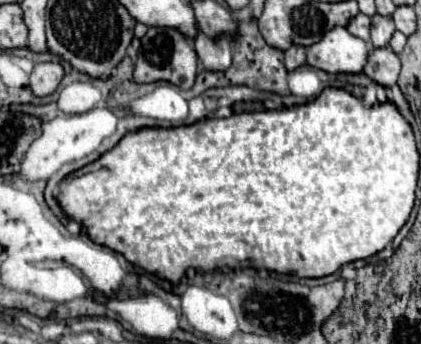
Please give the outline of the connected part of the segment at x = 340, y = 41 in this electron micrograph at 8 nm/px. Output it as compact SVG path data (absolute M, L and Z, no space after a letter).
M333 27L329 33L325 33L325 37L321 37L321 41L317 41L317 45L307 49L307 63L327 73L359 73L367 63L367 51L369 47L365 41L353 37L345 27Z

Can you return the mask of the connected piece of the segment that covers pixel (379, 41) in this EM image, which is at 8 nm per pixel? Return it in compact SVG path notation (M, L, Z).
M375 13L371 17L371 45L373 47L389 45L393 31L395 31L395 25L393 25L391 17L381 17L379 13Z

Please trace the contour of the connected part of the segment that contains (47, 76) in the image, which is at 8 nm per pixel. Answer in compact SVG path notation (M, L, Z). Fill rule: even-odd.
M37 63L31 73L29 87L35 95L43 97L53 93L59 87L61 79L63 79L63 67L59 63Z

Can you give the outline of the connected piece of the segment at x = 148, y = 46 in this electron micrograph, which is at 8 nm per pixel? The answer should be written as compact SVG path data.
M149 27L147 35L141 39L141 49L135 65L135 81L151 83L151 81L169 81L181 89L191 89L197 75L197 53L191 47L189 39L177 29L169 27Z

